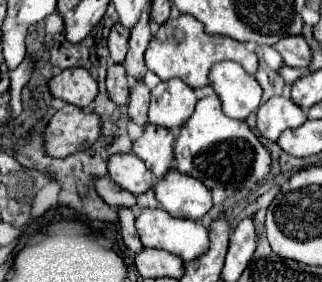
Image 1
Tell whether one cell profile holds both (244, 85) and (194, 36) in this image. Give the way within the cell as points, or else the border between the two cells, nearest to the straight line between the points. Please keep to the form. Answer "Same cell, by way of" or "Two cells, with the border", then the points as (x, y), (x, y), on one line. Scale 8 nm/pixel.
Two cells, with the border (209, 86), (208, 74), (210, 68), (218, 62), (237, 62), (248, 74), (254, 75)

